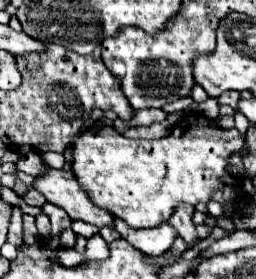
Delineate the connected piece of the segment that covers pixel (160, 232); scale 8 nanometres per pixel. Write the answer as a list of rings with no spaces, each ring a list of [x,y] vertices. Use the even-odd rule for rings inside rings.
[[[121,218],[113,220],[115,230],[121,234],[121,238],[125,238],[131,246],[143,250],[149,256],[159,256],[163,254],[163,250],[169,250],[169,246],[173,244],[171,240],[177,236],[177,230],[171,230],[169,224],[161,224],[157,228],[131,228],[127,226]]]

